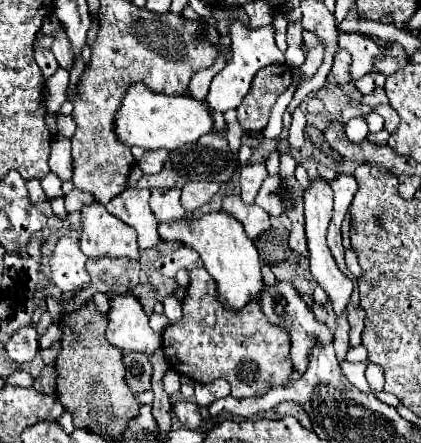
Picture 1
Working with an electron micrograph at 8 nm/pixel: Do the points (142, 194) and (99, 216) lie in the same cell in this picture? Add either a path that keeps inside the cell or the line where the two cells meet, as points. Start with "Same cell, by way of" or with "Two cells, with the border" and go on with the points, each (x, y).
Two cells, with the border (105, 205), (111, 215), (120, 219), (123, 223), (127, 223), (129, 227), (135, 230), (137, 243), (142, 252)

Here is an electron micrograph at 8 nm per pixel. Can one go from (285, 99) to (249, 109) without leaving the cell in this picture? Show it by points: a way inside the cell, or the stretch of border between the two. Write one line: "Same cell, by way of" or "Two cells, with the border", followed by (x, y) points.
Two cells, with the border (262, 132), (263, 129), (265, 129), (265, 127), (267, 126), (273, 105), (275, 105), (277, 99), (288, 89), (288, 87), (292, 83), (292, 68)

